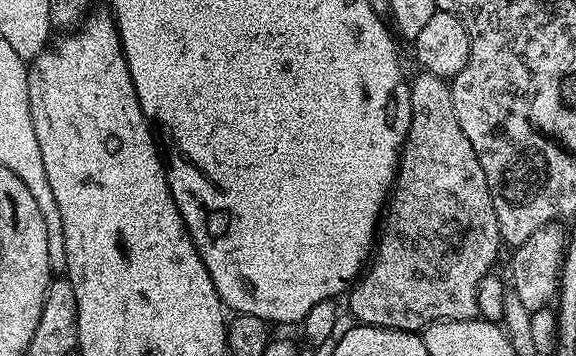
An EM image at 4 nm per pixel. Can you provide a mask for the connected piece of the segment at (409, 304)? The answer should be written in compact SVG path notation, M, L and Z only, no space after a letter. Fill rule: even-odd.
M421 71L409 81L411 94L409 107L411 108L411 122L409 131L405 135L403 149L399 153L399 170L395 173L395 183L391 186L387 198L385 212L381 218L381 228L377 233L377 240L369 258L369 267L364 268L361 276L350 286L346 294L346 308L355 316L361 325L376 325L382 329L400 329L406 333L422 331L434 321L473 321L479 317L477 307L477 287L485 275L496 268L495 260L501 250L497 211L493 211L493 199L489 195L489 183L485 183L485 171L481 171L481 163L477 163L477 151L473 151L469 139L465 139L465 131L461 131L461 123L457 123L457 111L453 111L453 95L451 86L444 78L432 73Z

